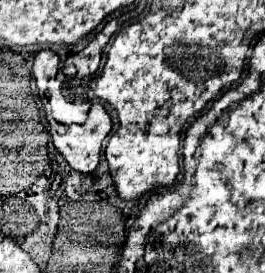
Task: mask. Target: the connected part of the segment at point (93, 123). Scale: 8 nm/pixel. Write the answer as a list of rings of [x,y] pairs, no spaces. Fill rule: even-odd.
[[[92,104],[86,122],[82,124],[62,124],[56,120],[50,122],[50,134],[56,150],[64,156],[72,170],[90,174],[100,162],[100,148],[104,138],[112,130],[110,114],[102,104]]]

